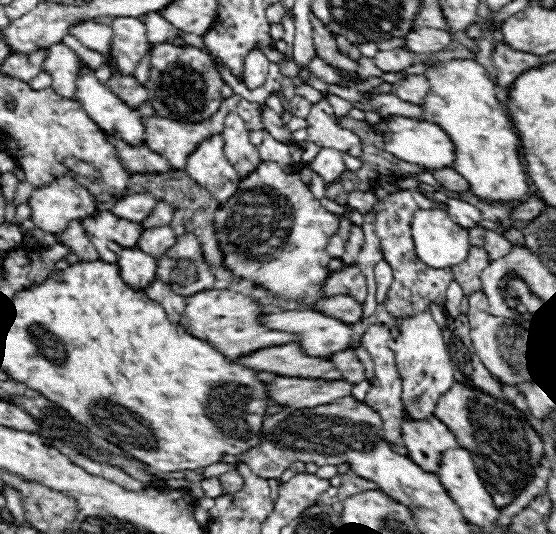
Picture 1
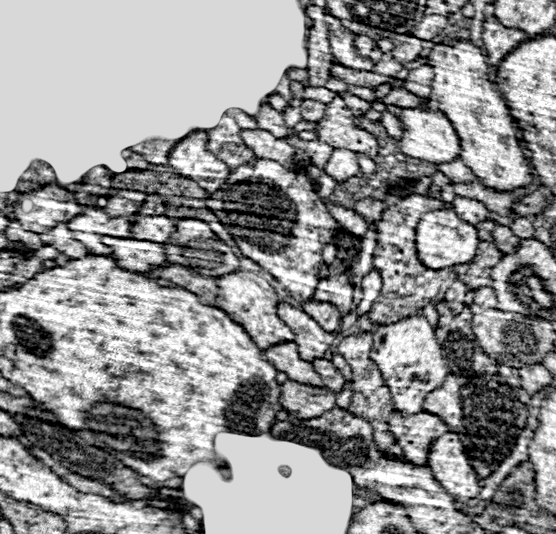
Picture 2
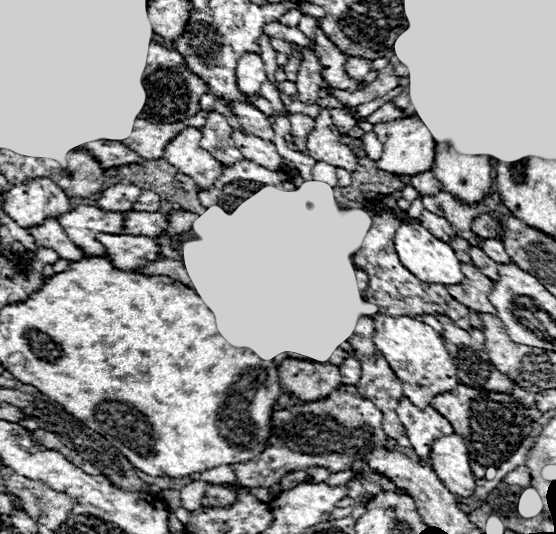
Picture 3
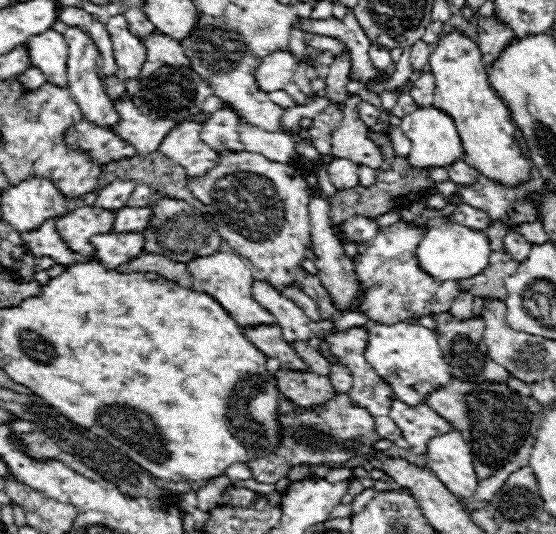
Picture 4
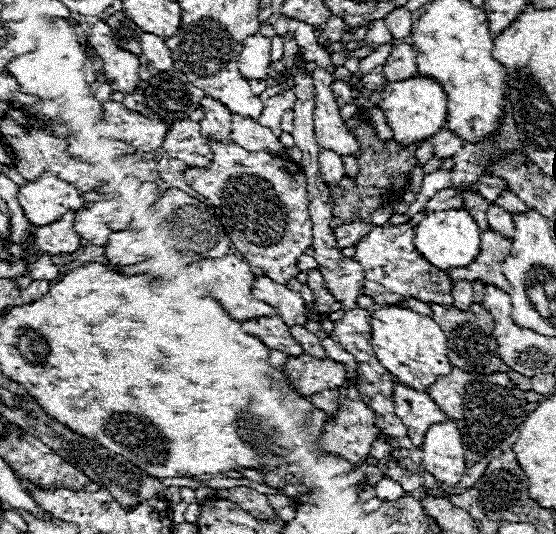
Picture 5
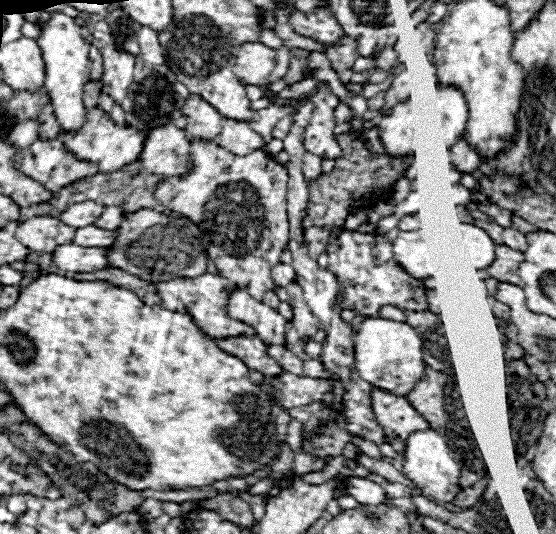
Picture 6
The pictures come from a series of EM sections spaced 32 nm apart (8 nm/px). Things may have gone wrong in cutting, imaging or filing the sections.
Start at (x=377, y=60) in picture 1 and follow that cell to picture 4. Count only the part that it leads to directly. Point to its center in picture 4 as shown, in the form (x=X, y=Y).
(x=420, y=54)

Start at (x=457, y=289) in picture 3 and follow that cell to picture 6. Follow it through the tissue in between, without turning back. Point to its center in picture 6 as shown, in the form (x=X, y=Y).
(x=505, y=270)

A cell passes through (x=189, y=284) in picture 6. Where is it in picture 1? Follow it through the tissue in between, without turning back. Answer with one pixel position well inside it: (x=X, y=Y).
(x=208, y=314)

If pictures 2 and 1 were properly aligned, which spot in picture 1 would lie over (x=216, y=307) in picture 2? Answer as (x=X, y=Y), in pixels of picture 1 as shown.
(x=177, y=321)

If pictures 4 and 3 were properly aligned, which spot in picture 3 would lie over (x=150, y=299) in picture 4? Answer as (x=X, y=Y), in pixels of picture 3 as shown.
(x=161, y=302)

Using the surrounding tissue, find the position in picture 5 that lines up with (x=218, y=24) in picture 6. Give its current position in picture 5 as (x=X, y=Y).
(x=224, y=22)

